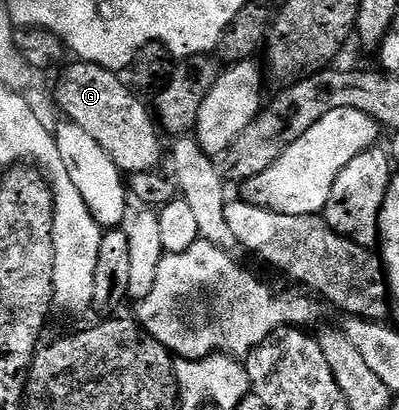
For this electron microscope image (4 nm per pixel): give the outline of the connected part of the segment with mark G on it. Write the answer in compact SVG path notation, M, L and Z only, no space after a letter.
M71 63L60 72L62 75L58 77L57 88L53 91L58 109L65 114L62 116L68 122L79 125L79 129L87 132L94 141L99 141L99 145L103 145L103 153L115 161L122 173L152 172L160 168L162 136L150 108L148 111L137 100L138 92L128 82L125 84L118 72L108 71L94 63Z

